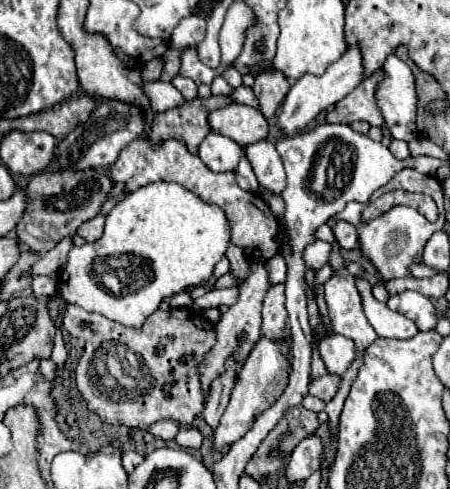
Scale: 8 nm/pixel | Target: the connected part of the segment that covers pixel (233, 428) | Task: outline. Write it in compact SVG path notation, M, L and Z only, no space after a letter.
M260 338L258 344L254 346L254 350L250 352L248 360L244 362L240 376L238 376L238 384L232 392L230 404L226 408L226 412L220 418L218 428L214 430L214 438L212 438L212 446L214 452L224 454L224 450L228 450L228 446L232 446L232 442L240 440L250 428L252 422L256 420L256 414L262 414L264 410L268 410L270 406L276 404L276 400L280 398L280 394L284 392L286 384L288 384L288 370L286 370L286 352L290 350L292 342L290 340L282 340L282 342L272 342L268 338Z

